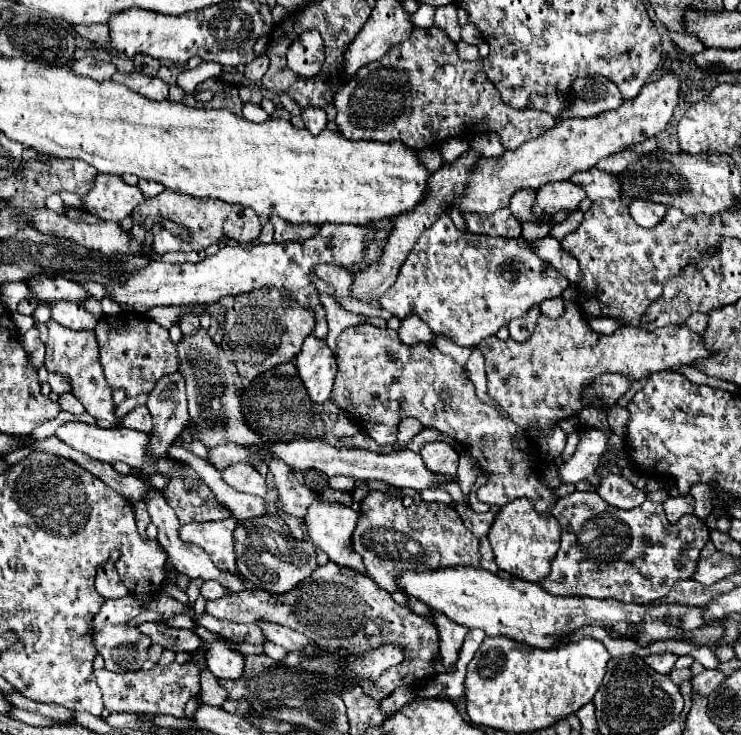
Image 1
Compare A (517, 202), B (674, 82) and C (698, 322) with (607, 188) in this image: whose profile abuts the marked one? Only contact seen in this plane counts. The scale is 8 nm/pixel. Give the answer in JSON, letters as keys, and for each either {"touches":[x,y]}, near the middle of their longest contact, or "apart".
{"A":"apart","B":{"touches":[583,171]},"C":"apart"}

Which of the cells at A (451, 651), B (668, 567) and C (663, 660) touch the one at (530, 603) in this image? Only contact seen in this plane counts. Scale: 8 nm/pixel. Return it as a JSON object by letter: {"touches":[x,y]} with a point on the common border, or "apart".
{"A":{"touches":[452,621]},"B":{"touches":[591,596]},"C":"apart"}

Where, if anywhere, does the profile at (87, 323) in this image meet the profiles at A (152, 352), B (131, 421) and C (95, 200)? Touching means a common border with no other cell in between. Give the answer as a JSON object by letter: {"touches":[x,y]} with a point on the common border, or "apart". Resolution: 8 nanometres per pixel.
{"A":{"touches":[97,322]},"B":"apart","C":"apart"}

